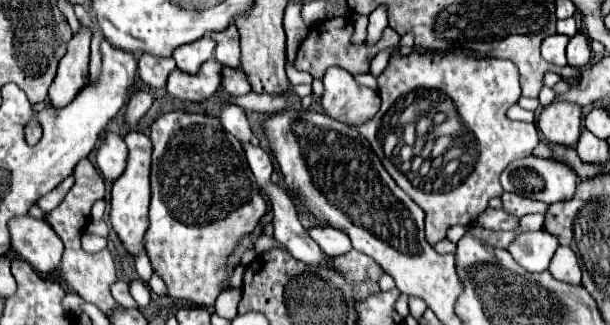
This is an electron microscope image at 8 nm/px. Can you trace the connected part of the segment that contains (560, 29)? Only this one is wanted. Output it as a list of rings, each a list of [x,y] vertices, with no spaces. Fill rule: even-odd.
[[[573,18],[557,20],[557,33],[567,34],[567,36],[575,36],[577,34],[577,25]]]

